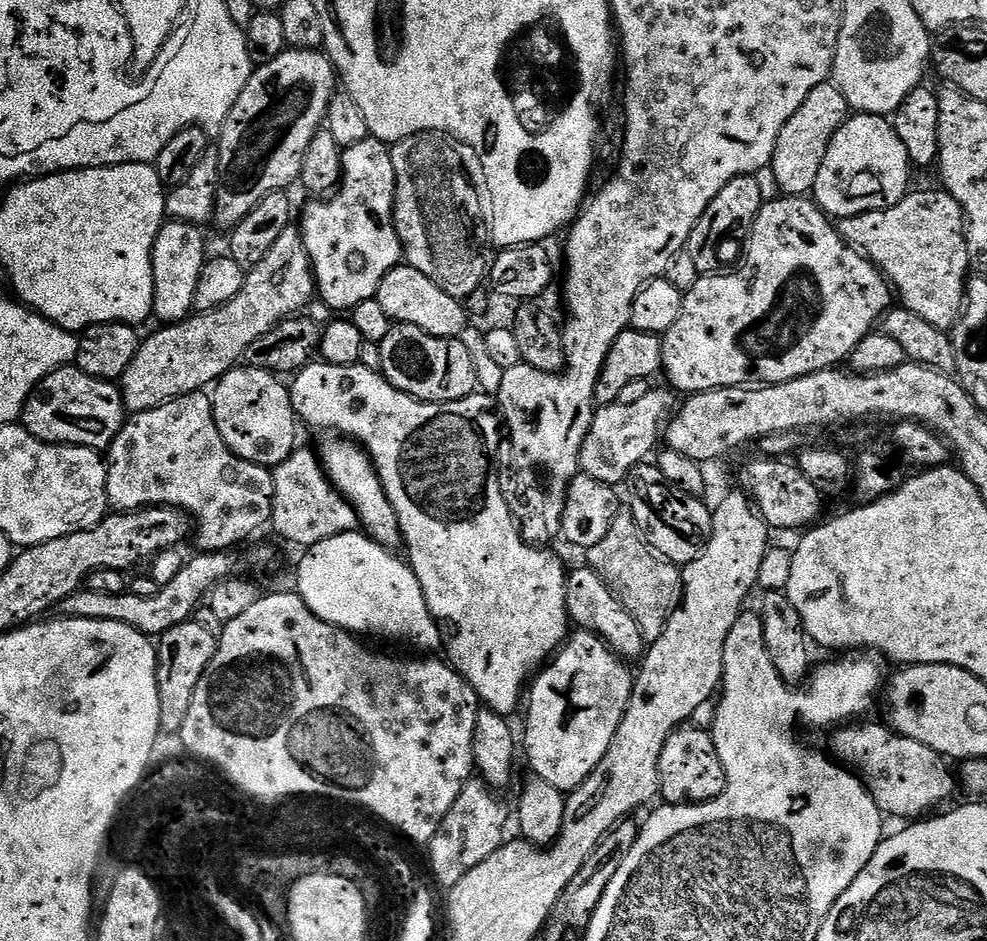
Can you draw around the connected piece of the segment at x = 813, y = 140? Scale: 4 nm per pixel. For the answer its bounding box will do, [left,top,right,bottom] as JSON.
[770,82,849,197]

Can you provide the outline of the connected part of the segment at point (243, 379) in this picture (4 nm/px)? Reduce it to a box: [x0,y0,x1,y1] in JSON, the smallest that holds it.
[210,366,298,470]

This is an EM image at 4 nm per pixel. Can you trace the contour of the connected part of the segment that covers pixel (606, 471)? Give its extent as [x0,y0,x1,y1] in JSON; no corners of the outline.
[579,387,678,486]

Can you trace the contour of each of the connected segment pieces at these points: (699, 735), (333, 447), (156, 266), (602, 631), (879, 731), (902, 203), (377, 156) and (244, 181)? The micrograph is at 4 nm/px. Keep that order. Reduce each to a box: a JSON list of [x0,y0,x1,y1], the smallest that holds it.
[[658,722,728,805],[318,438,402,550],[152,219,206,326],[566,566,646,661],[831,722,958,822],[839,191,970,330],[302,138,404,314],[215,47,337,230]]

